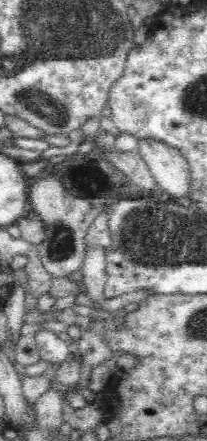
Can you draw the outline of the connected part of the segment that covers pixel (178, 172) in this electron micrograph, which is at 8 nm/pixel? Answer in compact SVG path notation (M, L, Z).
M138 138L136 150L145 161L157 189L174 198L188 195L188 162L175 147L158 138Z

